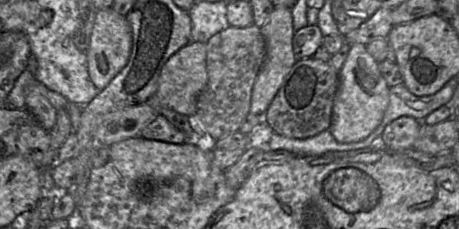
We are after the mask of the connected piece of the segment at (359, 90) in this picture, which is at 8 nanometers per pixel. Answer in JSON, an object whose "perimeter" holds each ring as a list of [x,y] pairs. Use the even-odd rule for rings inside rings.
{"perimeter":[[[350,45],[348,56],[339,71],[339,84],[334,97],[329,131],[340,143],[359,142],[367,138],[381,123],[389,104],[389,86],[378,62],[368,53],[366,45]]]}

